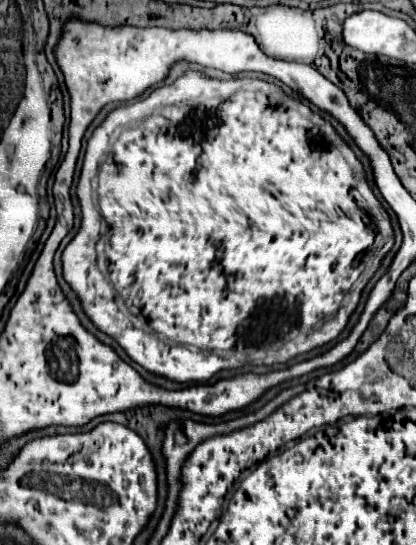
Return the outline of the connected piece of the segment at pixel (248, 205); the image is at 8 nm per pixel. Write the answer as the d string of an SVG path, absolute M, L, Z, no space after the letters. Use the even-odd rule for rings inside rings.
M186 72L182 78L178 78L171 85L163 85L151 92L146 98L134 101L136 102L127 105L126 103L121 104L112 111L95 129L88 141L76 189L81 207L80 232L72 238L72 242L66 246L66 250L62 254L64 278L72 286L72 290L76 290L76 294L80 296L84 312L90 316L90 320L102 332L112 336L126 350L126 354L134 362L138 362L142 368L146 368L154 374L166 376L170 380L178 380L178 382L210 380L216 372L226 370L226 368L240 368L244 362L250 362L250 364L288 362L290 358L294 358L298 354L310 352L312 348L334 340L342 332L342 328L346 326L350 314L357 308L362 291L372 278L372 272L378 268L380 260L384 258L384 254L394 244L392 228L390 228L390 222L388 222L388 216L386 216L382 204L372 196L372 190L366 184L364 174L358 168L358 164L350 164L348 158L342 154L342 152L352 152L352 150L334 132L334 128L328 122L324 122L318 114L314 114L308 106L286 96L276 84L268 84L268 82L256 80L256 78L212 80L212 78L200 76L196 72ZM168 101L170 101L172 108L165 108ZM159 109L164 109L162 116L152 116L142 126L138 126L136 130L123 132L124 129L136 126L144 121L144 118L159 112ZM101 165L100 176L102 176L102 172L108 174L110 186L108 186L108 190L100 192L100 200L98 200L100 210L98 210L97 206L93 205L92 199L89 199L89 194L91 193L92 178L98 175ZM106 218L108 218L108 226L110 226L110 236L108 236L110 280L104 278L104 274L100 272L98 262L96 262L96 242L100 238L100 224ZM356 256L371 256L371 259L369 262L364 260L364 268L360 268L360 264L356 264ZM118 302L122 302L122 306L126 306L128 310L136 310L140 316L144 316L150 322L150 326L154 330L162 332L168 340L160 340L158 336L136 328L122 314ZM204 316L208 316L206 326L202 322Z

